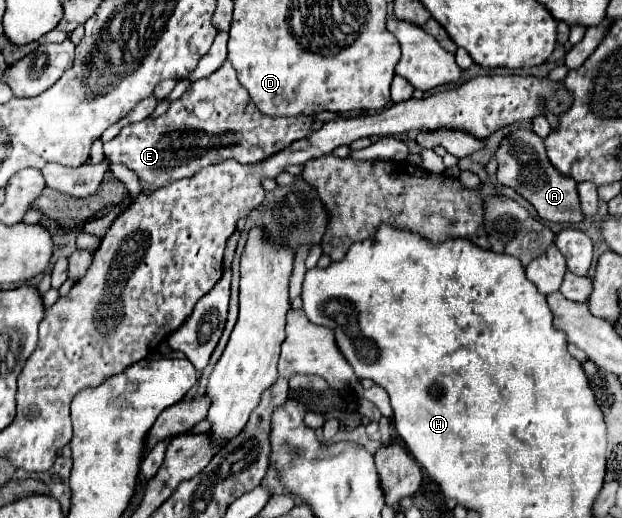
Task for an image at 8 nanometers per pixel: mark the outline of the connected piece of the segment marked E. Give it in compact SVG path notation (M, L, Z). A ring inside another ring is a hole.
M226 61L218 71L212 73L208 79L194 81L186 93L170 103L168 111L160 115L158 119L142 119L134 125L124 127L112 141L104 143L104 153L110 163L124 163L130 171L138 175L140 181L140 193L152 193L172 181L192 177L196 171L200 171L206 165L220 163L224 159L236 159L244 165L256 165L268 159L270 155L276 155L278 151L286 149L290 143L306 137L312 127L312 117L298 115L298 117L270 117L256 109L256 105L250 101L250 95L244 87L240 87L240 81L236 79L236 71L230 61Z

